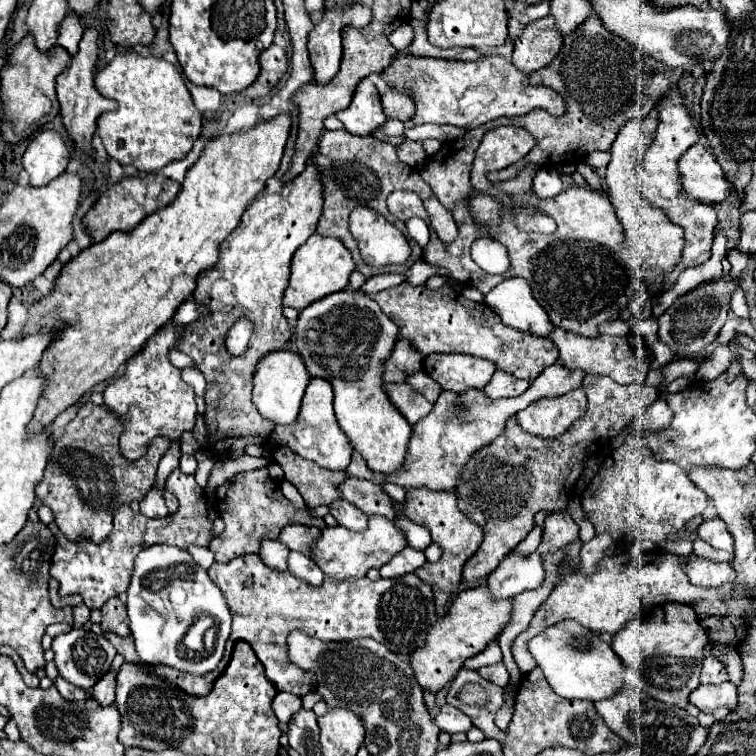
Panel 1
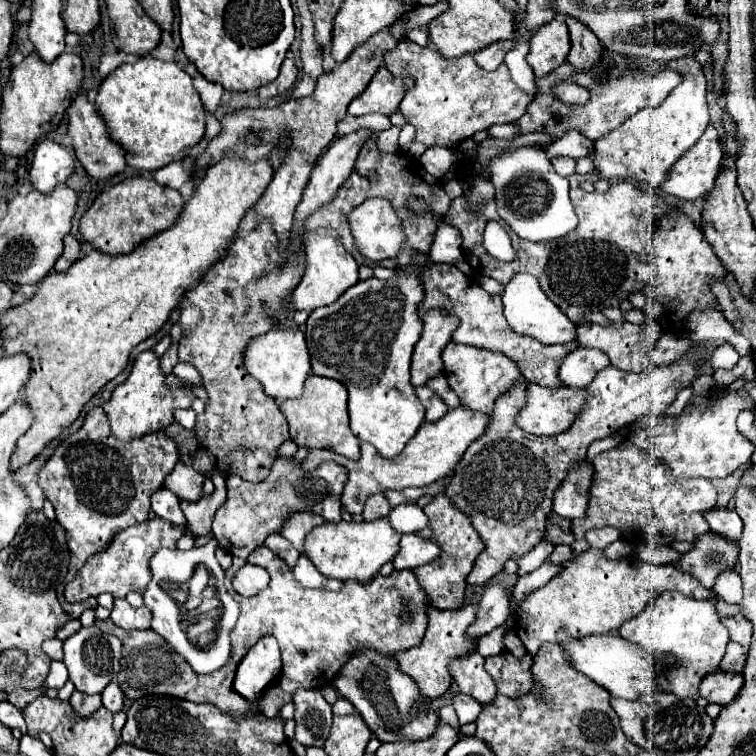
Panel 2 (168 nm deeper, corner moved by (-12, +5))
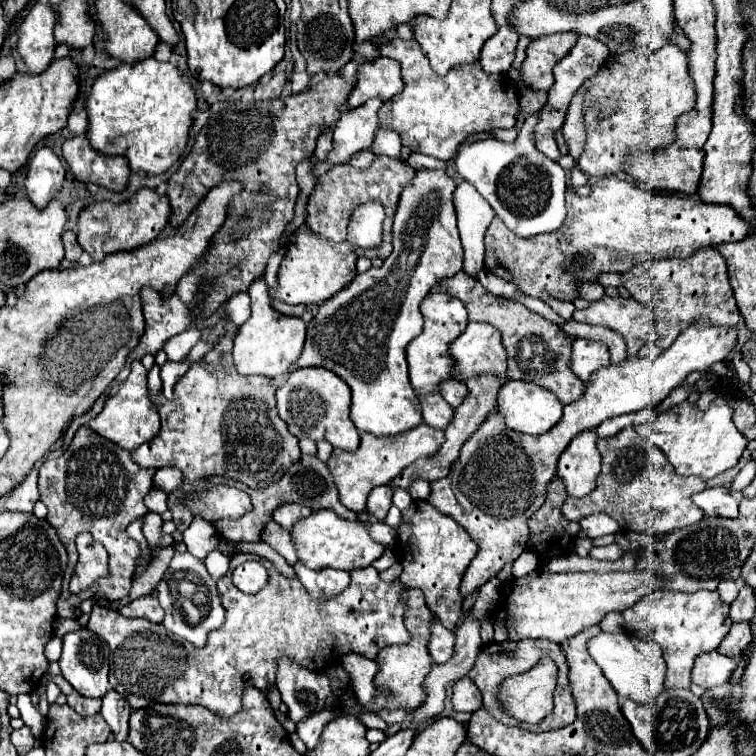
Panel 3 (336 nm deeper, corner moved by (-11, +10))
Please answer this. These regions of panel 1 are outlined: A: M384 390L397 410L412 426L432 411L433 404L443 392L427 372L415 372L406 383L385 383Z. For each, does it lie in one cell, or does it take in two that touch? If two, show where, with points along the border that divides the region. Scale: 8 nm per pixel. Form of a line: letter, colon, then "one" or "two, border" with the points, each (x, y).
A: two, border (406, 383), (419, 393), (432, 405)

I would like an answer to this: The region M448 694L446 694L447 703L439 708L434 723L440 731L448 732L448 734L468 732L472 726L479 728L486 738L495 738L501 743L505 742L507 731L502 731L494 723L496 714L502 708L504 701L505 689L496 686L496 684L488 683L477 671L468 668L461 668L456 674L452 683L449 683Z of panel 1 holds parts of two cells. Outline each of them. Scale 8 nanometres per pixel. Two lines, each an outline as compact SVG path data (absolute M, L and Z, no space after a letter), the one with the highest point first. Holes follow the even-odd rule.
M461 668L456 674L452 683L449 683L448 694L446 694L447 704L458 708L461 712L468 715L472 719L472 725L479 728L486 738L495 738L501 743L505 742L507 731L502 731L494 723L496 714L502 708L504 701L505 689L496 686L496 684L488 683L477 671L468 668Z
M447 703L439 708L433 719L440 731L448 732L450 735L459 732L467 733L473 726L472 719L468 715Z

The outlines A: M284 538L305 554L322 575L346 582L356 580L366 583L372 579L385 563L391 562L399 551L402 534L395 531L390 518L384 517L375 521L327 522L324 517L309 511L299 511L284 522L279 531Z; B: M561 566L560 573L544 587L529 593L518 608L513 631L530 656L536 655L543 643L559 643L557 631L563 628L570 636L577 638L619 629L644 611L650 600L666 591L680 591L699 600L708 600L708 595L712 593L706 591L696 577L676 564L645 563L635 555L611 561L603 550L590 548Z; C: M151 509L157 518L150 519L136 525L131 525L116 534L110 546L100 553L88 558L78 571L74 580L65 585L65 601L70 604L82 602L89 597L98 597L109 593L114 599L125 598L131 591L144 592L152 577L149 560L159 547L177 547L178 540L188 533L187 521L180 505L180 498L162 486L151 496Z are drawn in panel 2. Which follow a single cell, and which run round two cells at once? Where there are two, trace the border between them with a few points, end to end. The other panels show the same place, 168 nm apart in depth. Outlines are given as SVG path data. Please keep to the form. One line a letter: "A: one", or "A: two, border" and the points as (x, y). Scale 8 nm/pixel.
A: two, border (326, 522), (315, 526), (307, 534), (303, 543), (305, 553)
B: one
C: two, border (157, 518), (161, 517), (178, 525), (186, 526)

